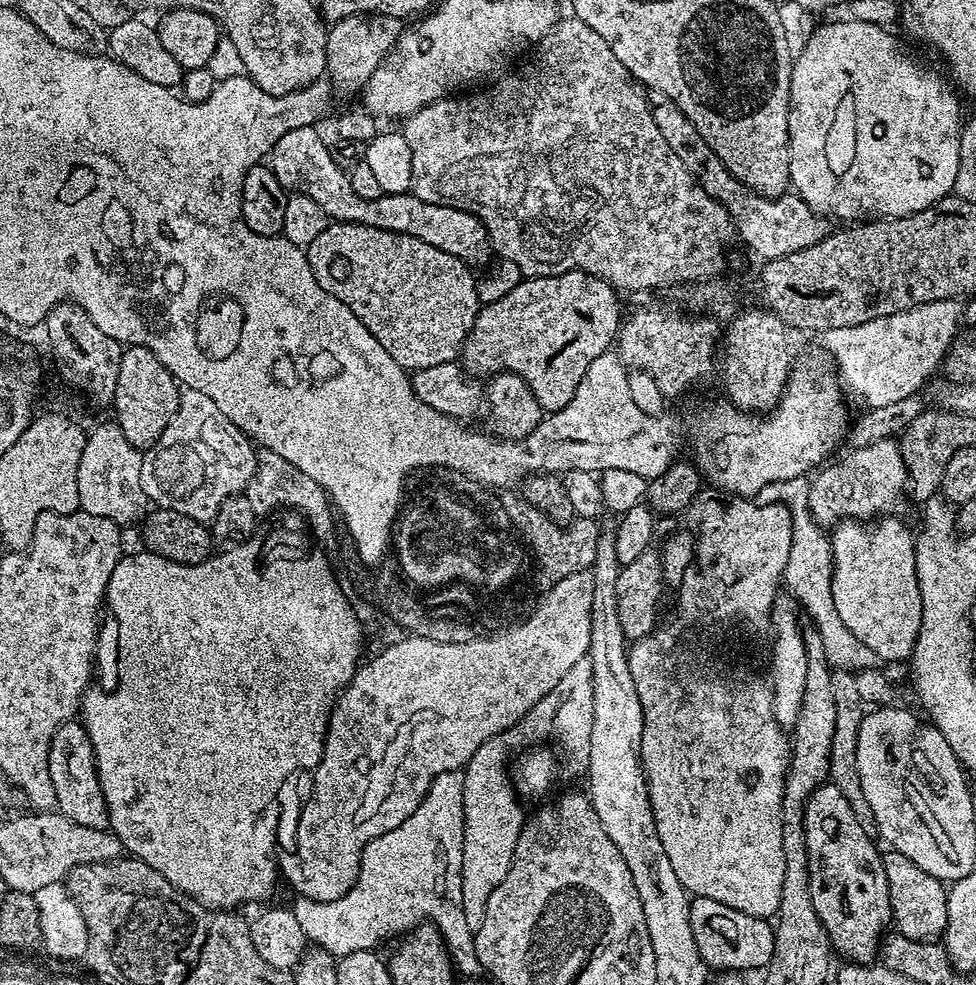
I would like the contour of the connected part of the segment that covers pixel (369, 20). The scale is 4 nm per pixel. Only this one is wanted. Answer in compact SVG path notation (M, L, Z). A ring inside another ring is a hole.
M351 15L340 19L327 29L326 74L340 91L359 93L374 74L374 70L387 59L406 30L405 19L393 15Z

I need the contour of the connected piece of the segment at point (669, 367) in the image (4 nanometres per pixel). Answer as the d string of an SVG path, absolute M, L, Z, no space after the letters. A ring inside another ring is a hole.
M640 308L621 323L618 333L620 359L629 369L650 374L666 398L690 391L711 370L712 359L718 356L717 321L672 308Z

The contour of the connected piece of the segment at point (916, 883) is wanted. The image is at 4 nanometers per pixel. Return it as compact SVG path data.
M888 850L883 853L886 882L890 886L890 906L892 907L892 924L895 931L906 938L915 940L936 940L943 937L947 930L947 896L945 881L934 878L914 866L906 854Z

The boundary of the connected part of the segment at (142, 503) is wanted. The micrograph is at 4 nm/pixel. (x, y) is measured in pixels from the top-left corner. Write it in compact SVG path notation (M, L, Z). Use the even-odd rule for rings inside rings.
M114 422L100 424L93 432L87 433L88 441L82 450L82 462L78 462L78 502L79 511L94 514L98 518L110 518L114 523L127 526L141 519L149 507L149 500L142 490L142 462L141 449L130 446L126 442L126 434Z

